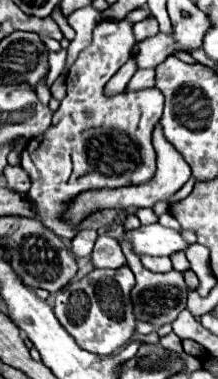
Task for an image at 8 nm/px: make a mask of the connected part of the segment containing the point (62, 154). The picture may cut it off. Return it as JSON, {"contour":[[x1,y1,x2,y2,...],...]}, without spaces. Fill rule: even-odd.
{"contour":[[103,20,93,30,93,40,89,48,80,52,75,64,67,74,67,96,61,100,59,110,53,114,53,124,41,134,27,142,21,152,21,168,31,178,31,188,27,196,35,202,37,218,41,224,51,228,61,238,73,238,75,226,67,226,61,222,61,212,65,204,87,188,119,188,129,184,143,184,155,176,155,150,151,144,153,128,163,114,163,96,159,88,139,90,139,92,123,92,113,98,105,98,103,86,131,57,133,46,137,43,131,22,127,20]]}

